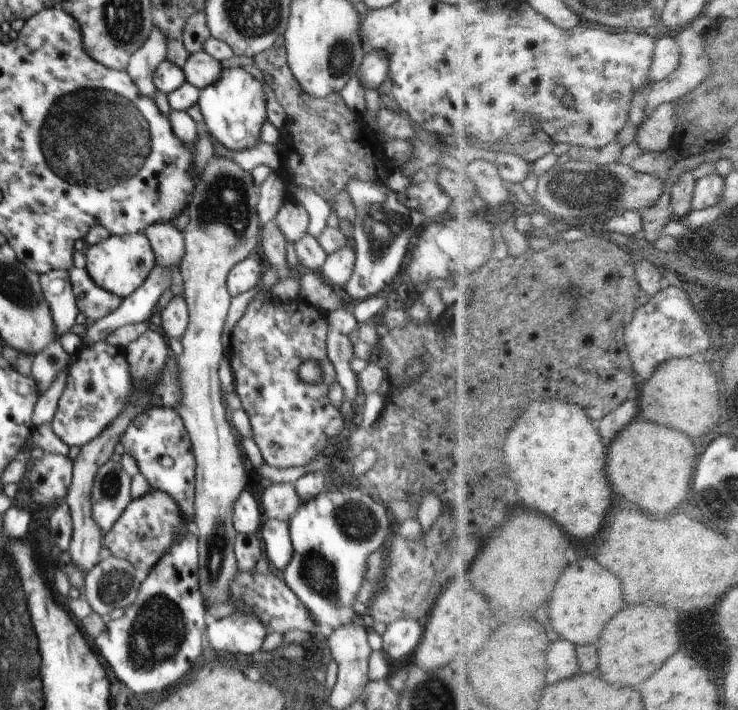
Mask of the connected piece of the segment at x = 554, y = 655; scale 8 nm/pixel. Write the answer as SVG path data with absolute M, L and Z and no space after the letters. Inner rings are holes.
M566 638L552 644L552 652L548 654L548 660L550 660L550 676L548 676L550 686L560 680L566 680L568 676L576 676L580 672L576 644Z

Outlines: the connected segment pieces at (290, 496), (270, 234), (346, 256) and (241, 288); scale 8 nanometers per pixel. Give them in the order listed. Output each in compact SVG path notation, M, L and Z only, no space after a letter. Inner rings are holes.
M265 483L260 504L264 517L289 522L290 516L300 506L296 489L290 483Z
M276 220L268 222L261 227L261 242L264 258L270 262L271 267L276 270L278 278L284 280L289 276L289 265L286 261L286 240L276 224Z
M346 244L344 248L327 255L318 272L332 287L337 289L337 287L344 286L350 280L355 260L355 249Z
M255 255L245 258L234 265L227 276L227 289L231 297L244 294L258 287L261 282L262 270Z

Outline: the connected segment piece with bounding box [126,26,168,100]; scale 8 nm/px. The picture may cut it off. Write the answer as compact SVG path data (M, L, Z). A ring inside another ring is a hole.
M154 26L146 42L132 54L128 63L126 71L130 74L132 82L136 84L138 92L152 100L155 99L157 92L153 82L154 72L166 60L166 54L168 54L166 34Z

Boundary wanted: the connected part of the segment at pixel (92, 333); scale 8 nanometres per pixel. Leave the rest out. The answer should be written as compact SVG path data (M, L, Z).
M155 266L144 280L144 284L138 290L134 290L128 298L123 298L114 312L94 321L92 326L86 327L85 333L81 336L81 348L88 348L94 346L96 342L105 341L108 334L126 324L148 321L162 294L172 286L174 271L172 268Z

